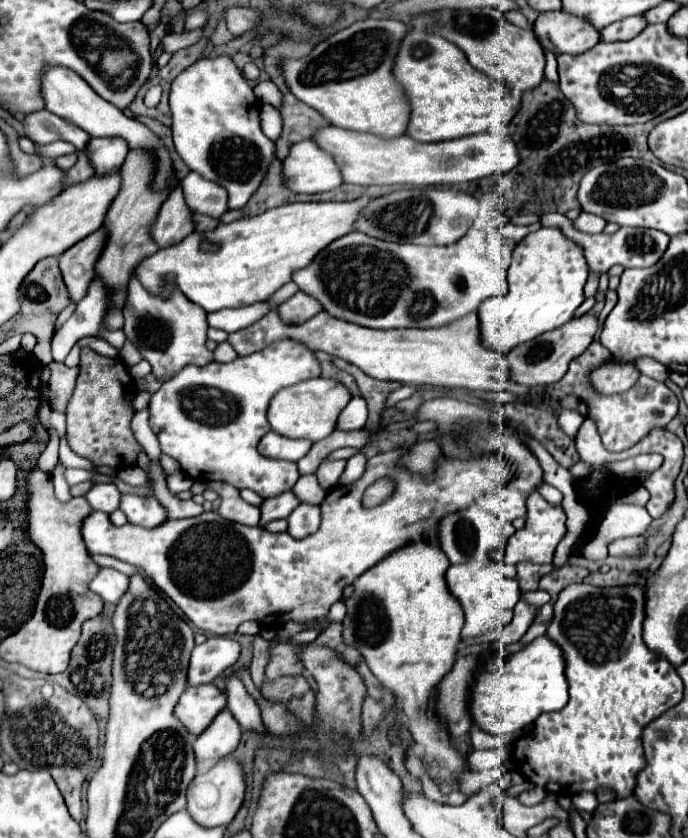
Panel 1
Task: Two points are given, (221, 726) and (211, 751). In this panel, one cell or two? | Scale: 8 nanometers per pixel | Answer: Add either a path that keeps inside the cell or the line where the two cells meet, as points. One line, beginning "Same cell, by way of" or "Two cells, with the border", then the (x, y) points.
Same cell, by way of (214, 739)

